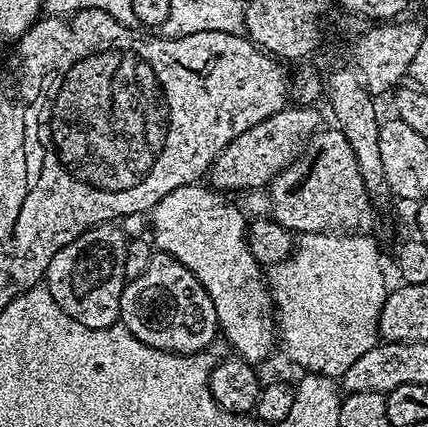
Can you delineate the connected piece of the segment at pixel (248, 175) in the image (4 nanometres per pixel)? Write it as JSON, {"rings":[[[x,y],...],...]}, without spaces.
{"rings":[[[300,103],[293,106],[286,105],[279,109],[261,123],[247,128],[226,145],[208,172],[209,182],[214,189],[223,193],[261,190],[269,186],[273,178],[299,156],[297,153],[302,145],[305,146],[311,140],[321,128],[322,122],[315,106]]]}

